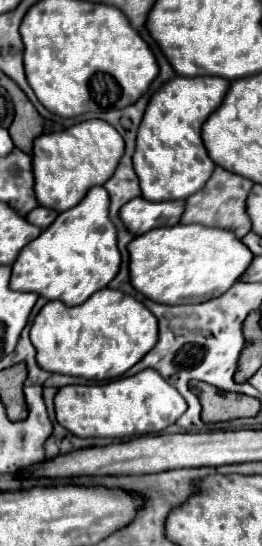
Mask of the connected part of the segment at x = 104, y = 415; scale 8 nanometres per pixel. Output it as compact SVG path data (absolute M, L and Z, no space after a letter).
M154 369L98 385L62 387L54 397L54 405L58 423L82 437L136 437L160 433L186 411L182 395Z

